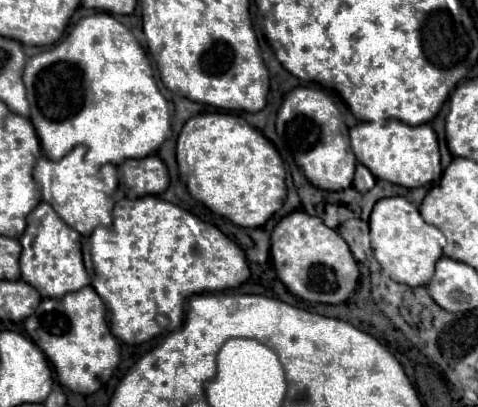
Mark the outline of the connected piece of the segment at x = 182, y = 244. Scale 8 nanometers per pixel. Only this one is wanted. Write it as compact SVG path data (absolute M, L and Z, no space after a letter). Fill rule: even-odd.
M155 195L141 196L141 198L135 198L135 200L123 198L121 202L115 204L113 214L117 214L113 218L113 226L111 228L99 226L89 238L82 238L81 250L82 256L83 252L86 251L91 255L94 270L94 274L90 276L91 285L97 290L101 300L105 300L105 308L107 308L107 314L109 314L109 324L111 324L111 334L117 340L125 342L125 344L143 344L145 340L153 340L153 338L159 338L159 336L165 336L165 334L177 330L179 328L179 320L183 324L183 304L185 304L185 298L189 298L191 294L195 294L195 292L221 292L221 290L227 290L227 288L235 288L235 284L241 284L243 280L249 280L249 264L247 264L245 252L241 250L241 246L235 244L231 238L227 238L217 226L203 222L195 214L191 214L191 212L171 204L171 202L165 202L165 200Z

